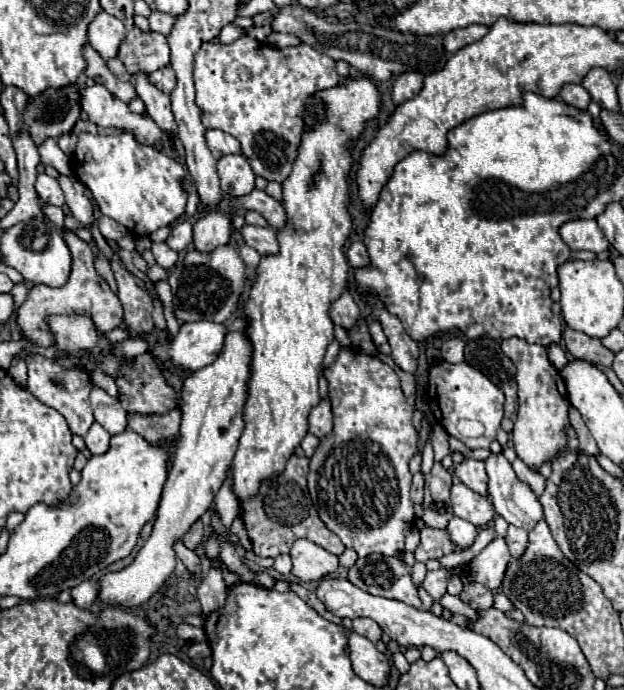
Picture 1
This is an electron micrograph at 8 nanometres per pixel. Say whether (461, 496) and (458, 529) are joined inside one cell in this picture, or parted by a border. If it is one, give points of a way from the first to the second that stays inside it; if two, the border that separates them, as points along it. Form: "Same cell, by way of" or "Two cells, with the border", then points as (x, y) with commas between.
Two cells, with the border (453, 515), (458, 516), (458, 518), (463, 518), (468, 522), (471, 522), (477, 529), (479, 529)

